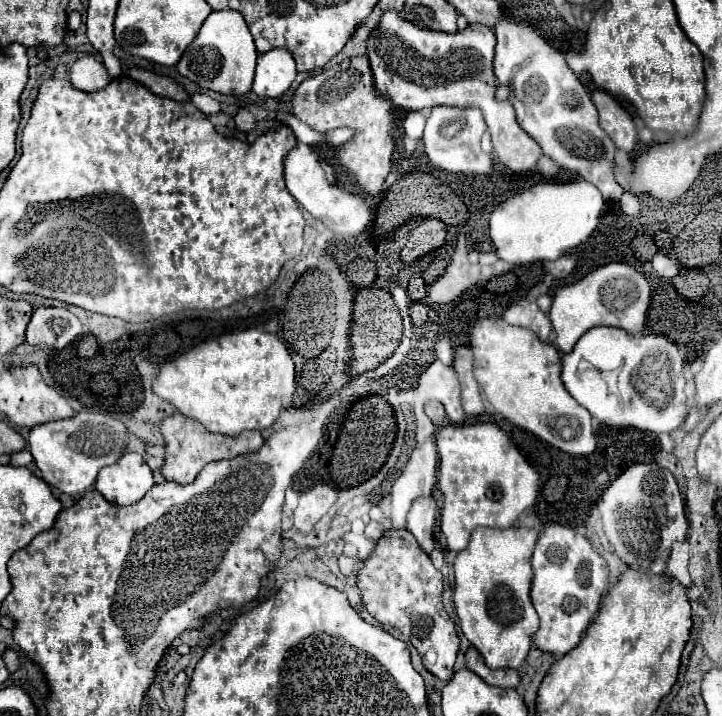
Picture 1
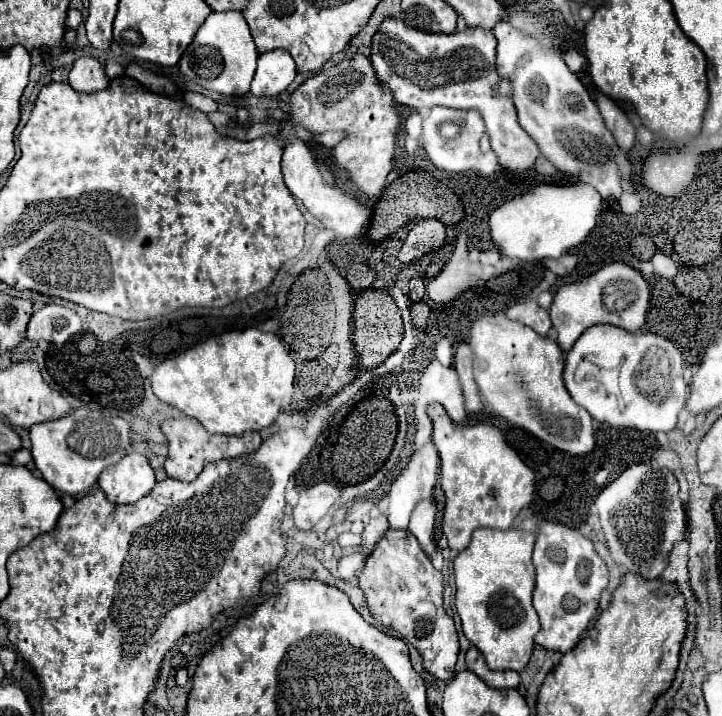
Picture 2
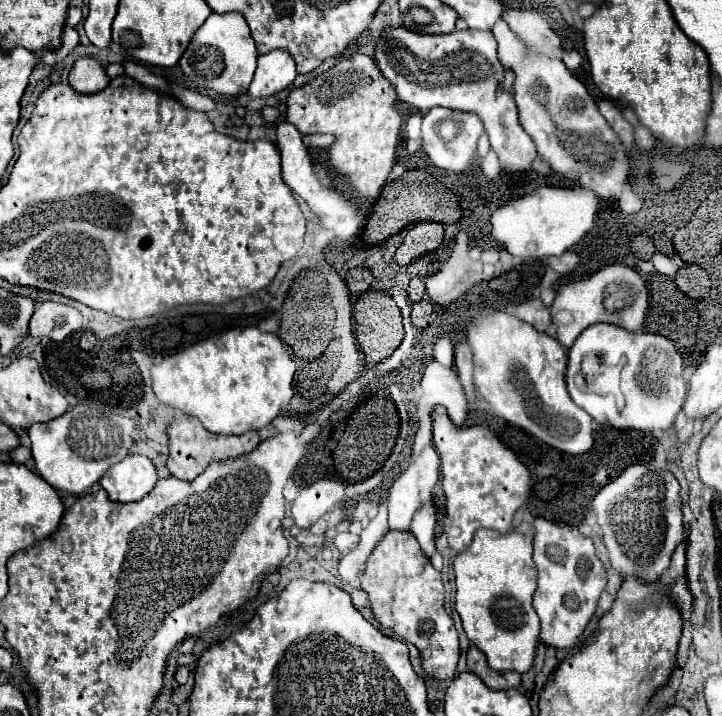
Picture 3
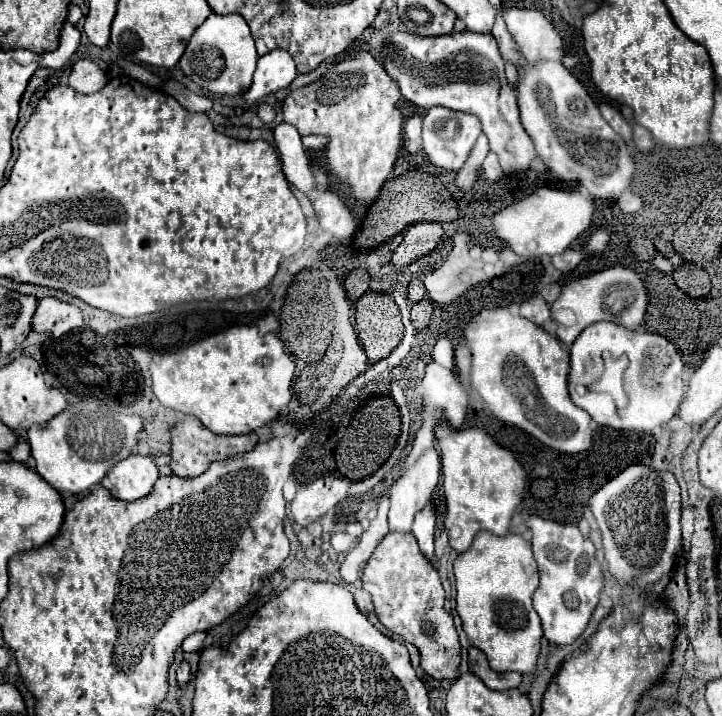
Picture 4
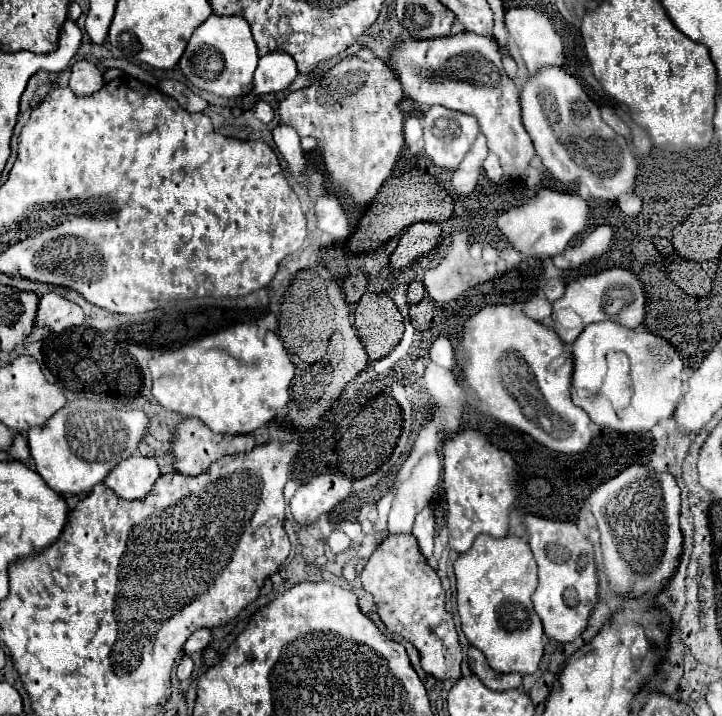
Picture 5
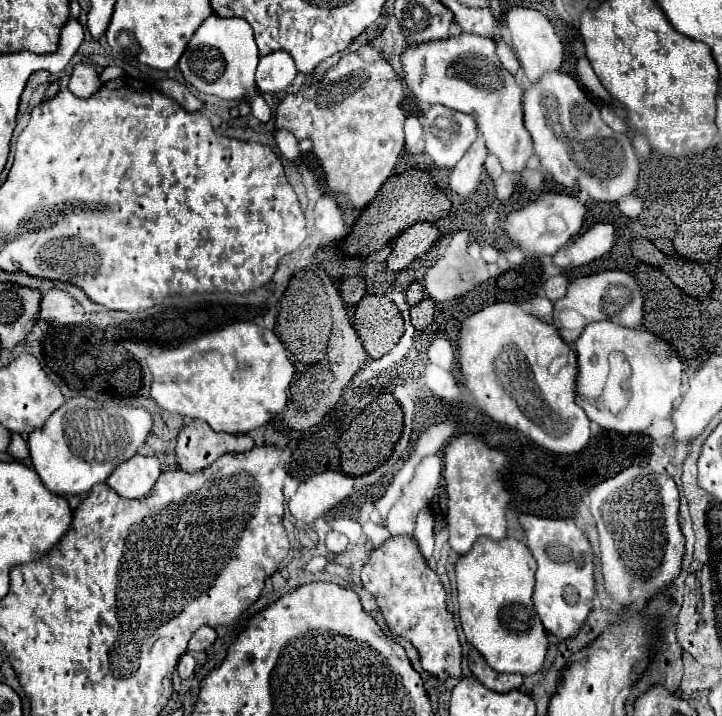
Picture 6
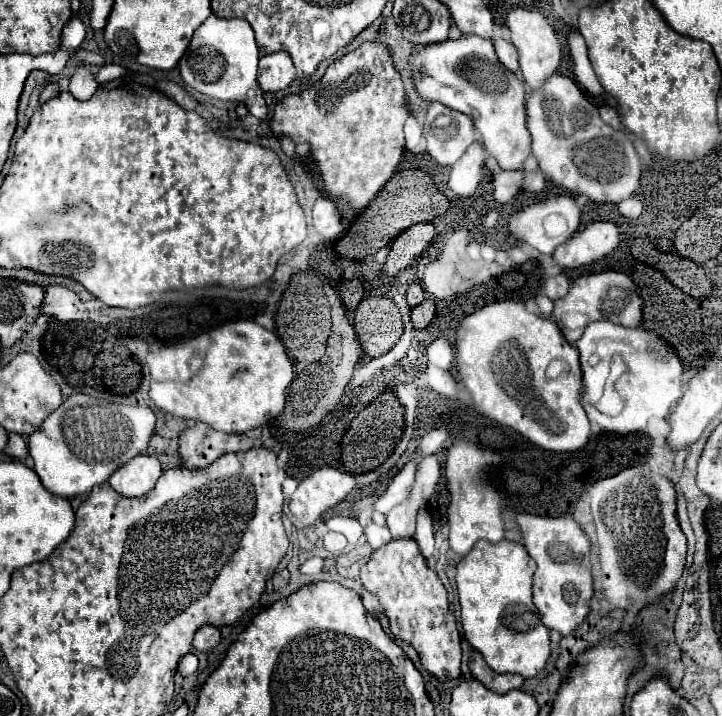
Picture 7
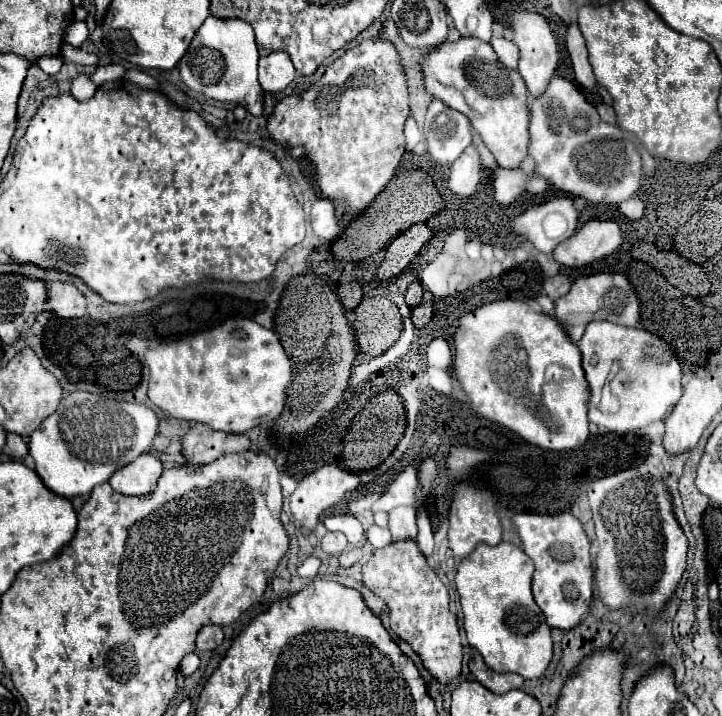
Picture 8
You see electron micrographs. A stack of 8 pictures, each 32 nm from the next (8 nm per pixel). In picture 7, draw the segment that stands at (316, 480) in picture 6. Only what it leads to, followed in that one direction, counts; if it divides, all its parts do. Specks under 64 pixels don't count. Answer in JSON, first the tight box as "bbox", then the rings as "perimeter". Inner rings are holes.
{"bbox":[290,468,354,526],"perimeter":[[[322,468],[312,474],[312,488],[298,488],[290,498],[292,516],[312,526],[328,508],[342,502],[354,488],[354,476],[336,468]]]}

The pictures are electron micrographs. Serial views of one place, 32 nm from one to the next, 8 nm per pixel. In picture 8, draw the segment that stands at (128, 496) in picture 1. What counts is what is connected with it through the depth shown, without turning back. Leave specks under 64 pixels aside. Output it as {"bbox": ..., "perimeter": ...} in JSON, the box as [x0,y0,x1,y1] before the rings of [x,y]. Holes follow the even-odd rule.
{"bbox":[108,454,162,496],"perimeter":[[[140,454],[134,462],[114,472],[108,482],[124,496],[144,496],[154,490],[162,470],[162,462],[154,454]]]}

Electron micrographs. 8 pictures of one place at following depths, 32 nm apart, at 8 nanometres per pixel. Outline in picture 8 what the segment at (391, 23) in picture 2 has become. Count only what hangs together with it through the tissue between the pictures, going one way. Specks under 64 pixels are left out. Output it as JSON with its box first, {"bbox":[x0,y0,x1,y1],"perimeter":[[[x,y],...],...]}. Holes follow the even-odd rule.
{"bbox":[422,38,528,168],"perimeter":[[[460,38],[456,42],[442,42],[436,48],[430,48],[422,62],[422,72],[424,72],[424,88],[426,94],[430,94],[436,100],[442,100],[446,106],[466,114],[474,126],[474,130],[482,136],[482,142],[486,144],[486,148],[492,152],[492,156],[496,158],[500,168],[518,168],[520,162],[528,156],[528,90],[526,84],[522,82],[520,74],[516,70],[508,70],[506,66],[500,64],[500,60],[496,58],[490,42],[478,40],[478,38]],[[482,88],[492,88],[490,94],[482,92]]]}

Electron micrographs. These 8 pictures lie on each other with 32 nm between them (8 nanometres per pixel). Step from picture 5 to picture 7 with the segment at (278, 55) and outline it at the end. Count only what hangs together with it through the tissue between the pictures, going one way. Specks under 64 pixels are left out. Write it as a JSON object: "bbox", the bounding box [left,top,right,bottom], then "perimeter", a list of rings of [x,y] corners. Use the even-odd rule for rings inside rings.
{"bbox":[258,52,296,92],"perimeter":[[[274,52],[260,58],[258,84],[264,92],[280,92],[296,78],[296,68],[286,52]]]}

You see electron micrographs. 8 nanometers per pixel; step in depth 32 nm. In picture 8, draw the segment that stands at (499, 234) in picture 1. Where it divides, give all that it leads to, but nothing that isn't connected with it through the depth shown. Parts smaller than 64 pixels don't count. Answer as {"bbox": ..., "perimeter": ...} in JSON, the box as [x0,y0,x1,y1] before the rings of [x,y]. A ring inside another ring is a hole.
{"bbox":[512,196,578,254],"perimeter":[[[568,196],[532,206],[512,220],[512,230],[544,254],[552,254],[560,242],[574,234],[576,226],[578,210]]]}

